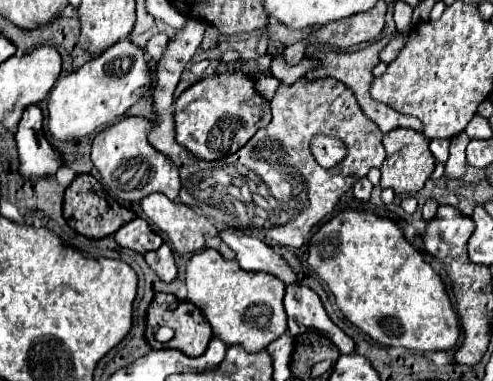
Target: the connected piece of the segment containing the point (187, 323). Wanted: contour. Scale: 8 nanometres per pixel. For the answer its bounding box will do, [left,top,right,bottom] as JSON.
[145,293,213,357]

